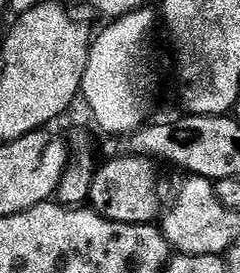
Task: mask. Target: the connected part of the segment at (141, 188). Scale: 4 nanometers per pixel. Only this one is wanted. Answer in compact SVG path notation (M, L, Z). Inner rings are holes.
M129 154L125 158L111 158L102 161L96 167L96 174L93 177L93 183L90 188L88 205L99 216L107 220L115 220L119 224L153 224L158 221L162 213L161 198L157 195L157 170L154 159L140 158L134 154Z

